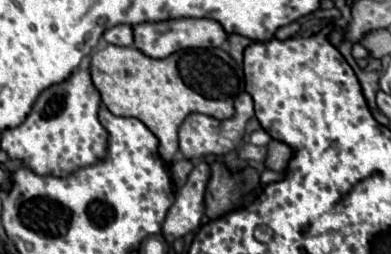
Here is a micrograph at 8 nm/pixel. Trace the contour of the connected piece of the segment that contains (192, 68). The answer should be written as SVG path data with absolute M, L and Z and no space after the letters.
M108 45L92 55L90 73L94 85L102 93L104 105L120 117L136 117L140 119L158 139L158 155L164 161L172 161L178 153L178 127L190 113L206 113L216 119L232 117L234 113L234 99L242 87L242 73L238 63L224 49L184 49L176 51L166 59L152 59L144 57L136 47L118 47Z

